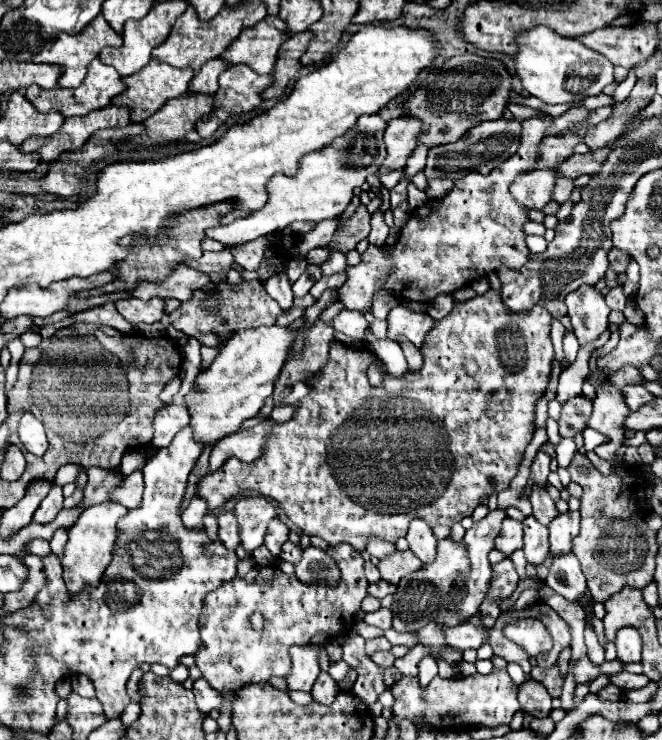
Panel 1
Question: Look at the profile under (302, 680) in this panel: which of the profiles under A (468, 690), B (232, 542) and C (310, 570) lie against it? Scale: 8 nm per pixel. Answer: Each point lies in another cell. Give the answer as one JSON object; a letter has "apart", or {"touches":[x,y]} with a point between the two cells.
{"A":"apart","B":"apart","C":"apart"}

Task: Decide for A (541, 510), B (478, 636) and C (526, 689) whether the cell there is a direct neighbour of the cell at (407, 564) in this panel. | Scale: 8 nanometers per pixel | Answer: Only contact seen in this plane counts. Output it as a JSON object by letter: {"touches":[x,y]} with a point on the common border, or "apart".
{"A":"apart","B":"apart","C":"apart"}

